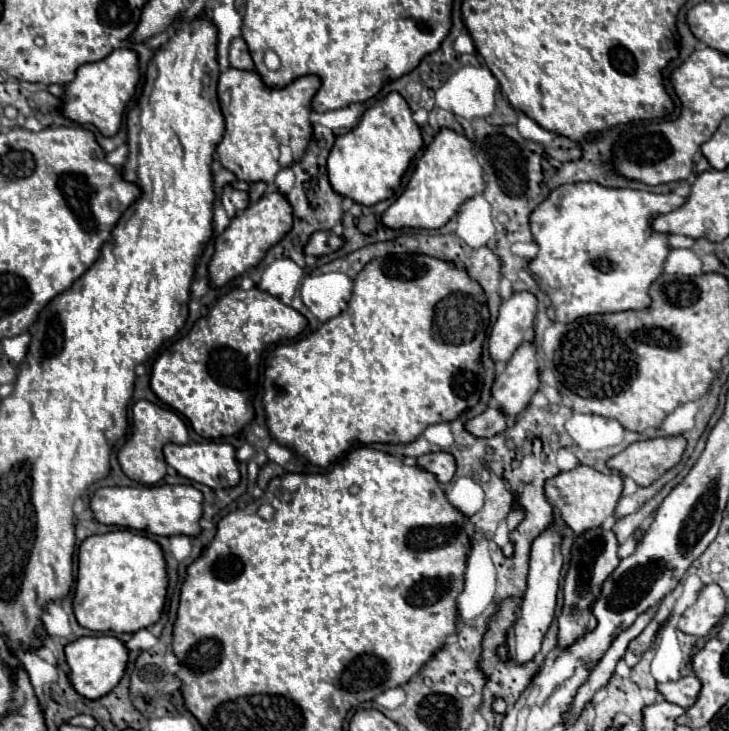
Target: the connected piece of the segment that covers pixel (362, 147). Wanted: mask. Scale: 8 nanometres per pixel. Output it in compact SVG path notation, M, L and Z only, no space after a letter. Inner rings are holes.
M390 92L380 104L368 108L350 132L336 138L328 156L330 184L340 196L348 196L358 204L372 206L394 194L394 190L400 186L402 174L408 170L410 160L420 148L422 134L418 124L412 120L408 102L398 92Z

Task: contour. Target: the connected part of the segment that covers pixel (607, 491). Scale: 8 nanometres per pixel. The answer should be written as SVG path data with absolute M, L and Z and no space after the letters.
M578 464L570 472L560 472L554 478L548 478L544 490L546 490L548 502L552 504L554 510L558 510L564 524L572 528L576 534L582 534L590 528L600 526L608 516L614 514L616 502L622 496L622 486L624 484L618 474L604 476L586 464Z

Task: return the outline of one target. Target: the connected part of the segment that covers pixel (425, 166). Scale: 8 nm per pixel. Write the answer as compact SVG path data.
M442 128L432 140L432 144L426 148L426 152L420 156L402 196L382 214L382 224L392 230L400 228L436 230L442 228L466 200L482 192L484 192L482 168L476 156L472 154L472 142L466 136L456 134L454 130Z

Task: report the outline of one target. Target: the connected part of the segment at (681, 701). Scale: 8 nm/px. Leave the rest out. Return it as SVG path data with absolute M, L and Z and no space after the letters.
M696 676L680 678L678 682L664 682L658 684L658 692L672 704L678 704L682 708L690 708L700 692L700 680Z

